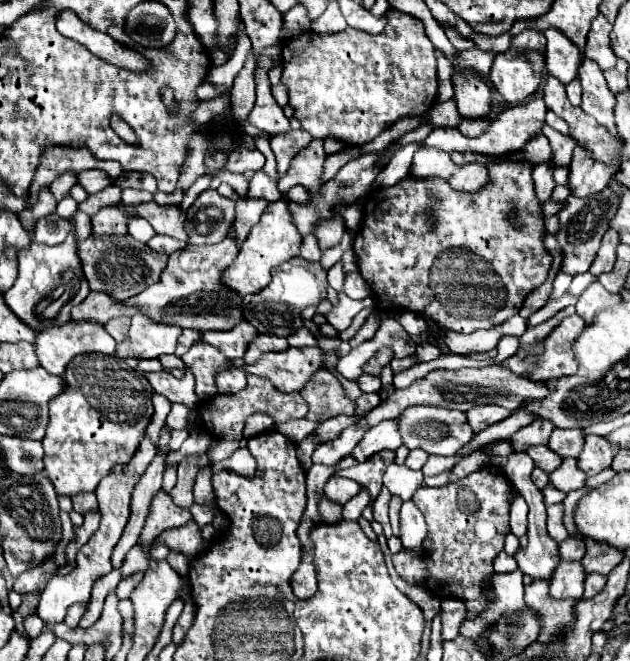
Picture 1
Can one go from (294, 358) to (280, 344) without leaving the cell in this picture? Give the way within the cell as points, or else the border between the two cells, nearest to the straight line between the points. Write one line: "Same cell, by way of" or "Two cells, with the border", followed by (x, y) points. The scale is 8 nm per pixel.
Two cells, with the border (245, 366), (253, 365), (253, 362), (258, 361), (258, 359), (260, 359), (260, 357), (264, 355), (264, 353), (285, 351), (289, 347)

